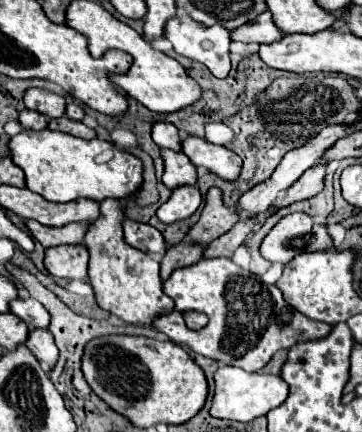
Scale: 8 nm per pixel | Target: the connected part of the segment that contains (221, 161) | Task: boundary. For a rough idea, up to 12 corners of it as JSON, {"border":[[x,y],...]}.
{"border":[[188,136],[182,152],[204,166],[234,182],[242,162],[232,150]]}

